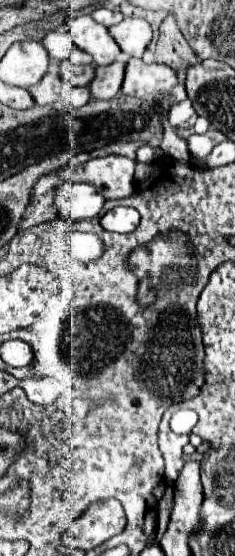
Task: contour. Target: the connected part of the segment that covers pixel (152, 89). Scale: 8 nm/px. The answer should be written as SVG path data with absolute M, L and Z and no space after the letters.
M131 58L127 62L121 92L143 98L145 102L151 102L151 106L159 106L163 112L169 110L175 100L183 100L187 96L177 74L169 66L145 64L139 58Z

